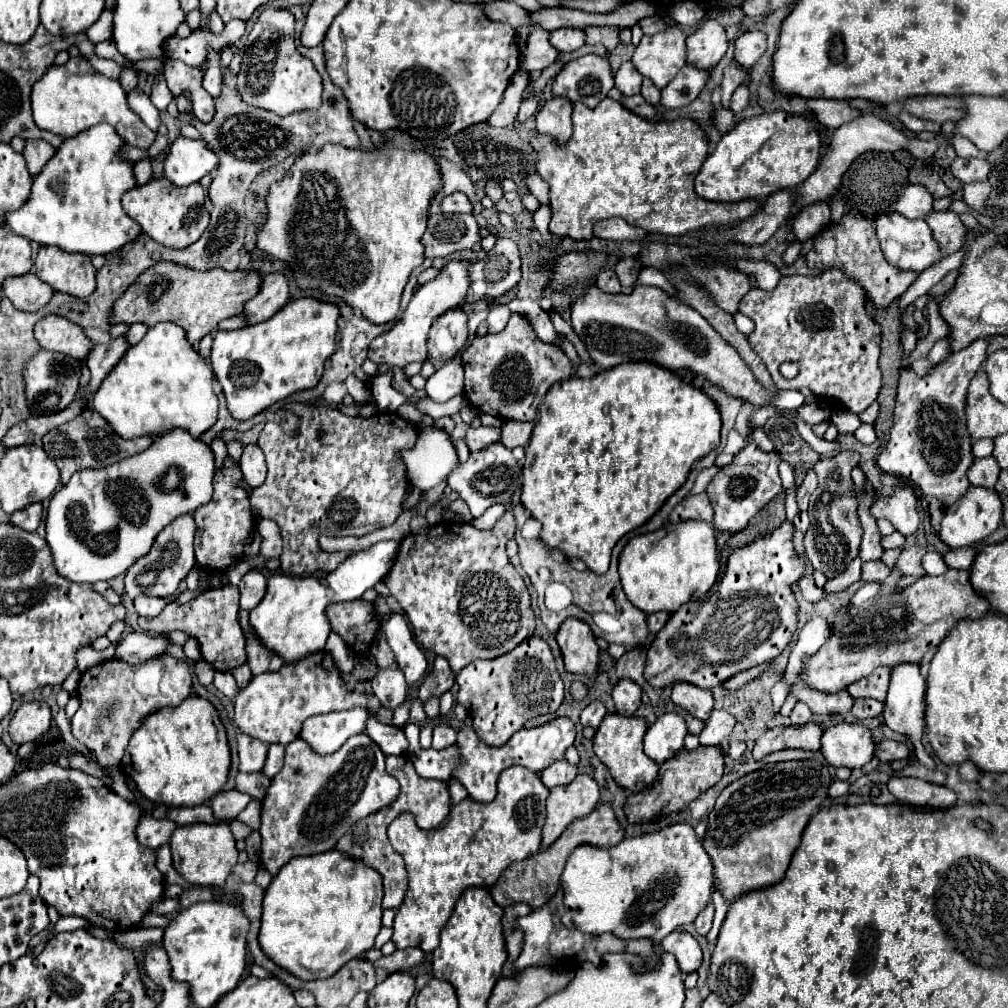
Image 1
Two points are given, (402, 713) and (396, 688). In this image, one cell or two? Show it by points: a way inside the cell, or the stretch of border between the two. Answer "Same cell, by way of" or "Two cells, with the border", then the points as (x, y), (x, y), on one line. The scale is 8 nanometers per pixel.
Two cells, with the border (394, 711), (396, 708), (398, 708), (398, 706), (400, 706), (400, 704), (405, 703), (407, 695), (410, 694)

